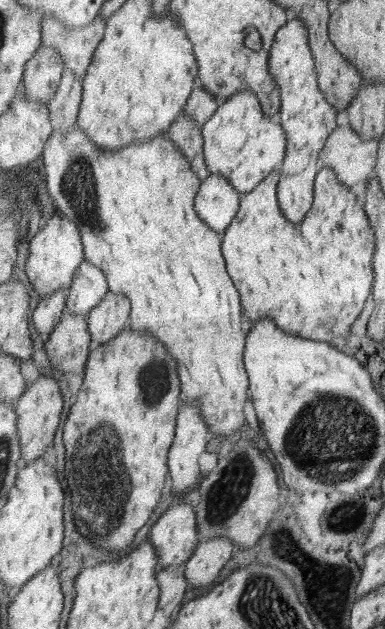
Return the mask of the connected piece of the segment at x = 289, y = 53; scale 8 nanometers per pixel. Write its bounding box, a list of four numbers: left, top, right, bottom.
[270,16,338,225]

